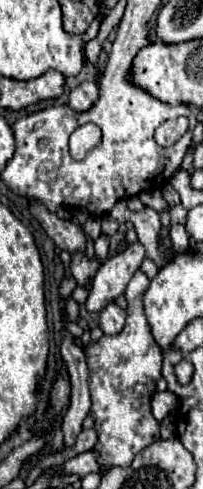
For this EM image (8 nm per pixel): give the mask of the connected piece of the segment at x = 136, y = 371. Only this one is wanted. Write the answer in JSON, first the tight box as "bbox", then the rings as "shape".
{"bbox":[84,270,162,470],"shape":[[[138,270],[124,292],[124,298],[128,302],[124,328],[112,336],[104,334],[100,340],[90,342],[84,348],[86,364],[90,370],[90,416],[94,418],[94,428],[98,434],[98,442],[93,450],[96,452],[98,466],[104,470],[110,470],[114,466],[128,468],[140,450],[160,438],[160,424],[152,416],[150,400],[156,392],[156,382],[162,376],[162,348],[152,338],[150,324],[144,314],[142,296],[148,286],[148,276]]]}

